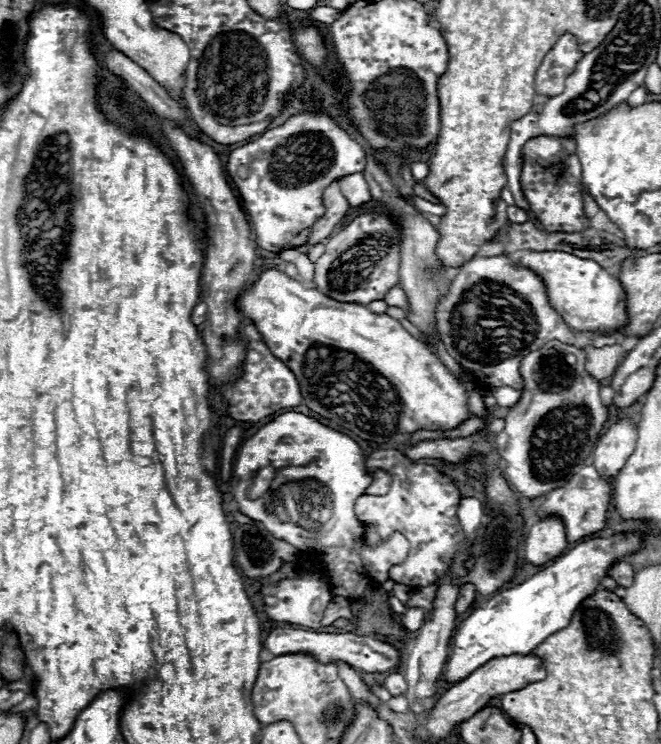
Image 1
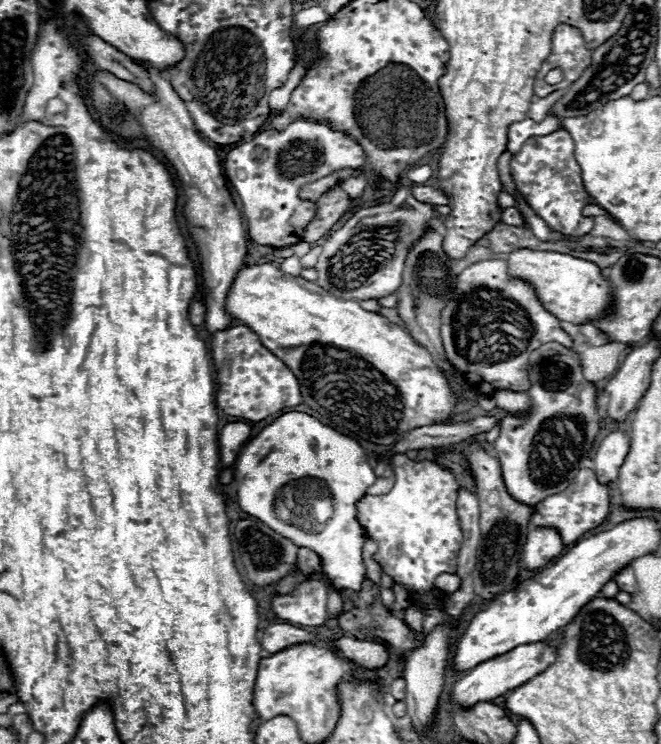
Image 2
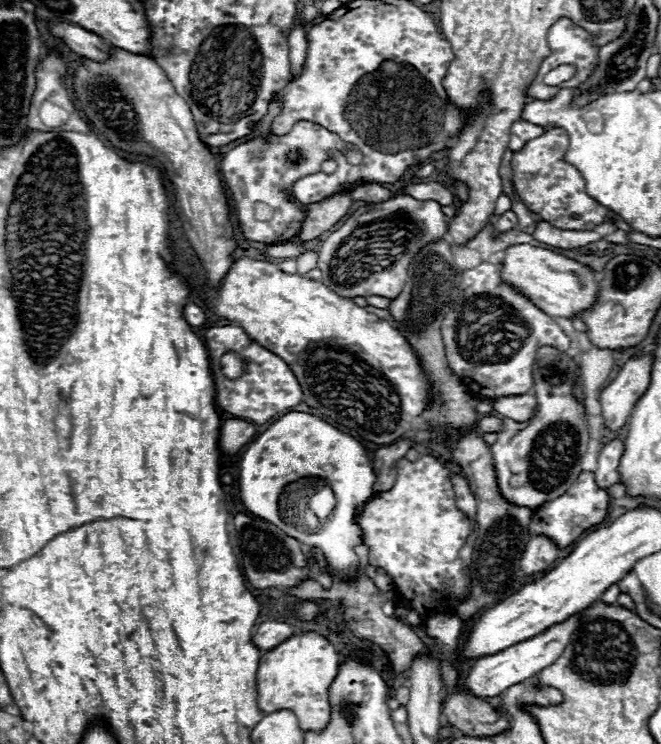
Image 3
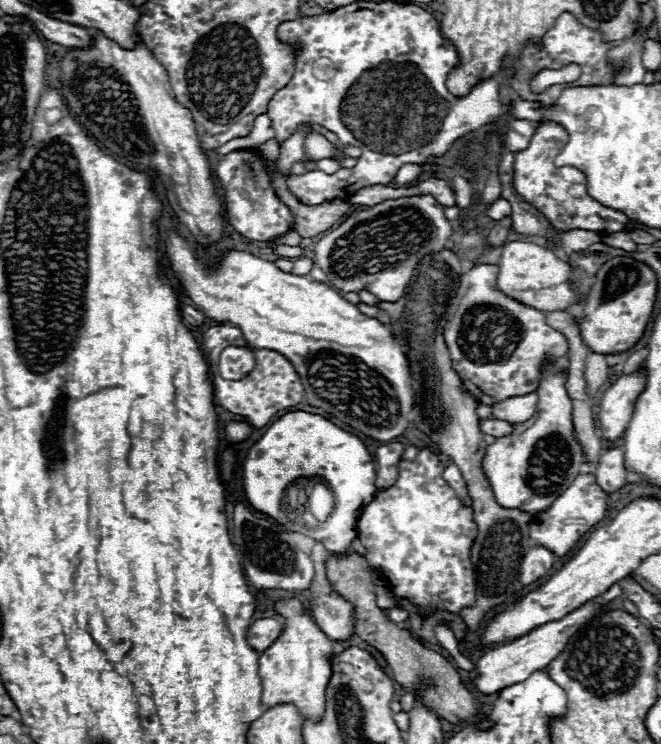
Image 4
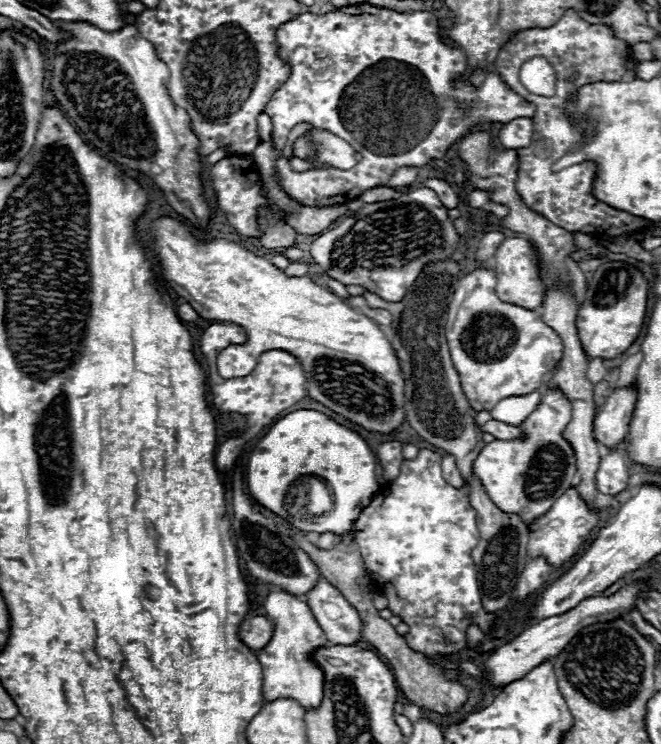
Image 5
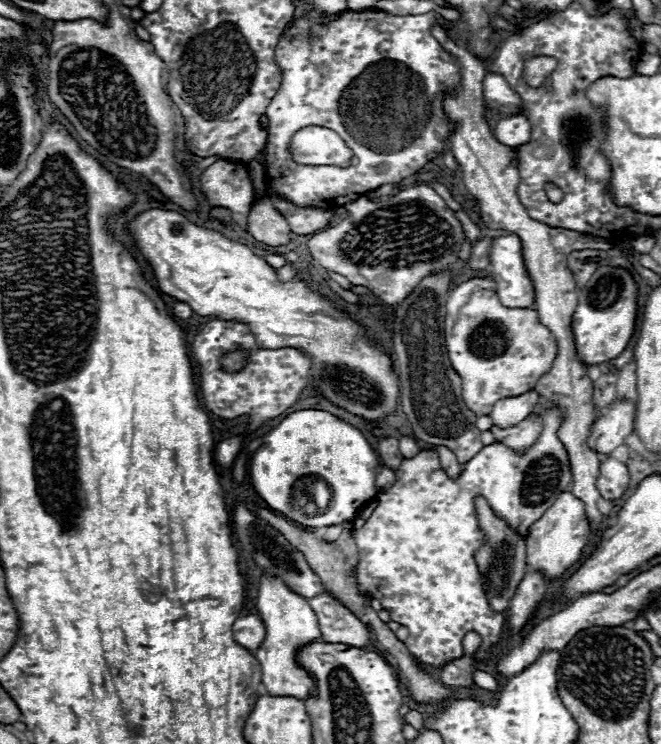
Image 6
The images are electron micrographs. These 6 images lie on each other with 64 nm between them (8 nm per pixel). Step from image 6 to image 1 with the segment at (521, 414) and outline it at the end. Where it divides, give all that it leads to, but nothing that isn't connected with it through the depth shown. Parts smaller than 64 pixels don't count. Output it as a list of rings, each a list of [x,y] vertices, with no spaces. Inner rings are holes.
[[[502,386],[498,388],[491,389],[491,394],[498,400],[498,406],[514,406],[518,400],[520,400],[520,390],[516,388],[510,388],[510,386]]]

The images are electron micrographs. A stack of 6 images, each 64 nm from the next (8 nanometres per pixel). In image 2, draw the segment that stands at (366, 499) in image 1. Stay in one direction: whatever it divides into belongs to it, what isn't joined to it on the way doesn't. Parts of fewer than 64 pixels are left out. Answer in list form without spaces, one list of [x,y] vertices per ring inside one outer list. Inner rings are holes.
[[[394,454],[392,458],[392,470],[396,474],[394,488],[384,496],[362,496],[358,500],[358,522],[368,532],[370,538],[378,542],[378,552],[374,554],[374,560],[382,564],[384,572],[400,586],[404,586],[412,596],[424,594],[434,588],[436,576],[448,572],[456,574],[456,558],[458,550],[462,546],[462,528],[456,514],[457,484],[454,476],[448,470],[442,470],[436,462],[422,460],[414,462],[406,454]]]

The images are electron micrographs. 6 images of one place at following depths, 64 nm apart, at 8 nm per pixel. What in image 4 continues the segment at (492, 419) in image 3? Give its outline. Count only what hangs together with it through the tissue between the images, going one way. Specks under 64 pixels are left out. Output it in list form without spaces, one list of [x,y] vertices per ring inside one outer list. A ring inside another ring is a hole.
[[[490,418],[490,420],[486,420],[486,426],[484,426],[484,422],[482,422],[482,432],[494,432],[494,436],[496,438],[500,438],[500,436],[508,436],[510,432],[512,432],[512,426],[508,424],[508,422],[504,422],[504,420],[498,420],[498,418]],[[488,424],[494,424],[494,426],[488,426]],[[486,428],[486,430],[484,430]],[[490,428],[490,430],[488,430]],[[494,428],[494,430],[492,430]]]

